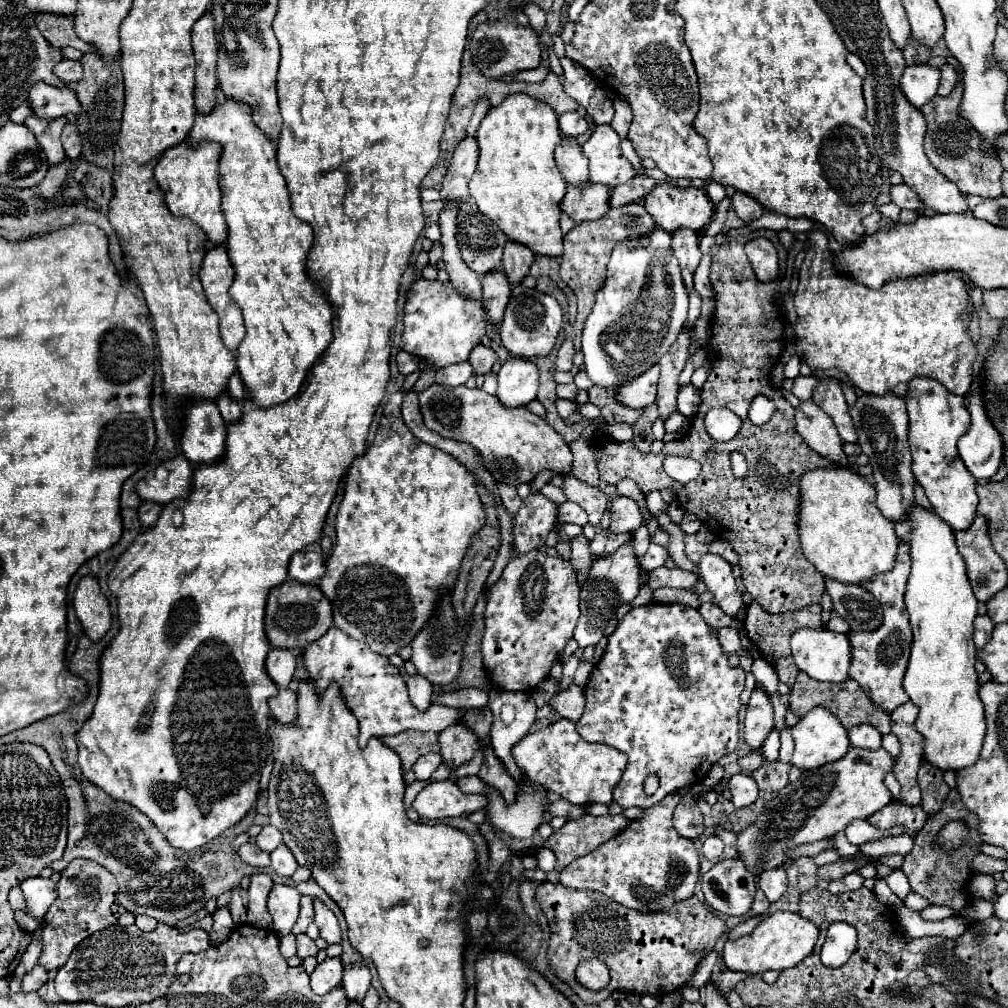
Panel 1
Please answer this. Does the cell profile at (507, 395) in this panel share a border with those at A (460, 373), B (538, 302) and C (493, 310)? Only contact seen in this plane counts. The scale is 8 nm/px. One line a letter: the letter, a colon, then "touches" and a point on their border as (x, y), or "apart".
A: apart
B: touches (520, 357)
C: apart

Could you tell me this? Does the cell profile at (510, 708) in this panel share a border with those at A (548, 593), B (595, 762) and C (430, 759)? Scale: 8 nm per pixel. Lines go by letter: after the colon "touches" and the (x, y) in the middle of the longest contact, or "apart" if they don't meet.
A: touches (512, 691)
B: touches (514, 758)
C: apart

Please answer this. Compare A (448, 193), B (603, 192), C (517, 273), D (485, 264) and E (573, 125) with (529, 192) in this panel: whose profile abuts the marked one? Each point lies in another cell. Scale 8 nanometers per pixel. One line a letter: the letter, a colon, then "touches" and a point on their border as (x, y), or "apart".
A: touches (475, 167)
B: touches (563, 199)
C: touches (523, 245)
D: touches (489, 218)
E: touches (558, 125)

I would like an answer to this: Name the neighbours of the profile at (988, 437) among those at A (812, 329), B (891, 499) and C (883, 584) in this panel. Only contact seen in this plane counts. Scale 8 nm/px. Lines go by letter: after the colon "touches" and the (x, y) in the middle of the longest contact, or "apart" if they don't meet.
A: touches (970, 385)
B: apart
C: apart

